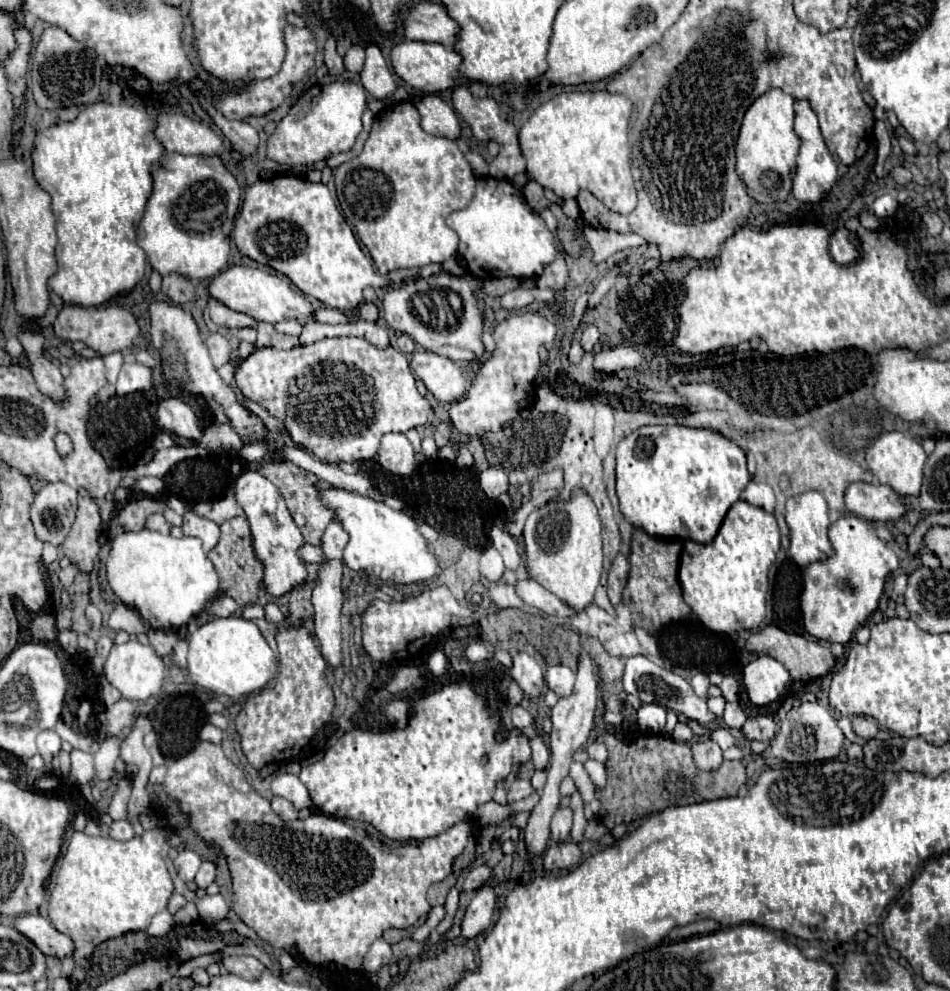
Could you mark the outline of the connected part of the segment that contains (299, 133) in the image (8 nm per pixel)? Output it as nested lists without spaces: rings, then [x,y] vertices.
[[[332,81],[326,85],[314,85],[308,89],[304,97],[298,99],[298,103],[288,111],[288,115],[276,125],[276,131],[268,139],[268,157],[284,163],[284,165],[312,165],[318,161],[328,159],[330,155],[336,155],[340,151],[348,151],[356,137],[362,133],[362,113],[366,111],[366,91],[362,85],[354,81]]]

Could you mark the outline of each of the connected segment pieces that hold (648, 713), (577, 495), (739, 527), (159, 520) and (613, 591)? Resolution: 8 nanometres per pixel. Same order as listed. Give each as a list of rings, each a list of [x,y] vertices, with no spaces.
[[[652,703],[652,705],[642,705],[638,709],[638,727],[644,733],[650,733],[650,735],[660,733],[660,729],[664,727],[664,721],[666,721],[666,709],[660,705]]]
[[[576,489],[570,501],[548,503],[532,511],[526,519],[524,543],[528,575],[576,613],[584,611],[594,599],[603,570],[604,541],[600,537],[600,517],[594,501]]]
[[[736,501],[732,505],[732,509],[726,513],[724,521],[722,521],[722,527],[718,531],[718,535],[714,537],[712,543],[708,545],[700,545],[696,541],[684,541],[684,547],[682,547],[682,555],[680,555],[680,569],[678,569],[678,583],[680,583],[680,589],[682,589],[682,597],[684,601],[688,603],[694,614],[698,619],[706,625],[706,627],[714,632],[731,634],[739,630],[756,630],[759,628],[762,619],[764,619],[764,597],[766,597],[766,587],[768,587],[768,569],[770,565],[774,563],[776,559],[776,551],[780,549],[780,531],[778,531],[778,525],[776,525],[776,519],[772,513],[766,513],[762,507],[754,507],[746,501]]]
[[[152,513],[152,515],[146,519],[146,527],[148,527],[148,529],[154,529],[154,531],[158,531],[158,533],[162,533],[162,535],[168,535],[168,531],[170,531],[166,519],[164,519],[160,513]]]
[[[618,553],[608,571],[608,597],[614,607],[622,599],[622,589],[624,589],[626,579],[628,579],[628,559],[626,559],[626,555]]]

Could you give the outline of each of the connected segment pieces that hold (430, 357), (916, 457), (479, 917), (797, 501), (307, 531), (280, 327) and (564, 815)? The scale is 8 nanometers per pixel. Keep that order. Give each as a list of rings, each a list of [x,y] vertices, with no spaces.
[[[414,351],[410,355],[410,369],[440,403],[460,401],[470,391],[470,379],[464,375],[464,369],[432,351]]]
[[[892,431],[892,433],[884,433],[880,439],[876,439],[876,443],[866,451],[866,463],[870,467],[870,471],[874,473],[874,477],[880,483],[890,485],[898,495],[902,497],[916,497],[920,493],[920,485],[922,485],[922,469],[926,463],[928,455],[922,449],[922,445],[910,437],[908,433],[900,433],[900,431]]]
[[[482,885],[474,899],[470,901],[466,915],[462,919],[462,937],[476,937],[478,933],[486,931],[492,925],[492,915],[494,915],[494,905],[496,905],[496,895],[490,885]]]
[[[818,491],[800,493],[786,501],[786,523],[790,527],[790,557],[800,565],[806,567],[814,561],[826,559],[832,555],[832,547],[828,543],[828,507],[824,497]]]
[[[268,461],[268,463],[262,463],[260,469],[258,469],[266,479],[270,479],[278,489],[280,493],[284,495],[286,499],[286,505],[288,505],[288,511],[292,513],[294,521],[298,523],[306,543],[310,545],[320,545],[322,543],[322,535],[324,535],[324,529],[328,527],[328,523],[334,519],[334,511],[330,507],[326,507],[320,499],[320,487],[322,487],[322,479],[318,479],[314,473],[308,473],[300,467],[296,467],[294,463],[290,461]]]
[[[284,319],[284,321],[276,323],[274,327],[276,327],[276,331],[280,331],[280,333],[288,333],[288,335],[296,335],[296,337],[302,333],[302,323],[296,321],[296,319]]]
[[[558,807],[558,811],[552,817],[552,827],[550,827],[552,841],[564,841],[570,835],[570,829],[572,829],[572,809]]]

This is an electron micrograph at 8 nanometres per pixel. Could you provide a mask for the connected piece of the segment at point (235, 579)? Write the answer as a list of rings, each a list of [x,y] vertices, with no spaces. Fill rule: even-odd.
[[[234,517],[224,521],[220,529],[222,537],[218,545],[208,553],[208,559],[212,561],[220,579],[218,591],[232,597],[240,607],[254,605],[258,601],[258,591],[262,587],[262,567],[252,551],[252,535],[248,531],[248,521],[244,517]]]

